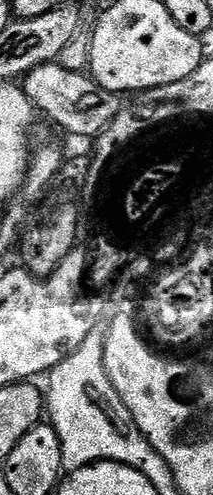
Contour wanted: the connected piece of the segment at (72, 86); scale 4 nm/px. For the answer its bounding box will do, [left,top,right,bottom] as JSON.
[20,62,124,139]

